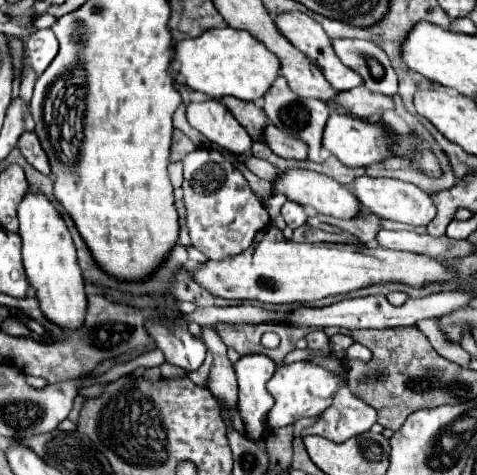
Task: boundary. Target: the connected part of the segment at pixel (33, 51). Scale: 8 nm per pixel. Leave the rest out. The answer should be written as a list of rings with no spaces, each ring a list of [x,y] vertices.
[[[34,31],[26,41],[26,51],[36,75],[40,75],[58,53],[58,39],[52,31]]]

